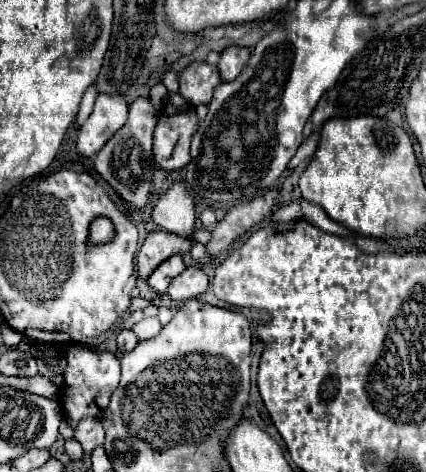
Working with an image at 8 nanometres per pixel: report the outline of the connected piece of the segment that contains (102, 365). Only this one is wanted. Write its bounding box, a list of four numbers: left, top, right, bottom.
[60,344,120,428]

